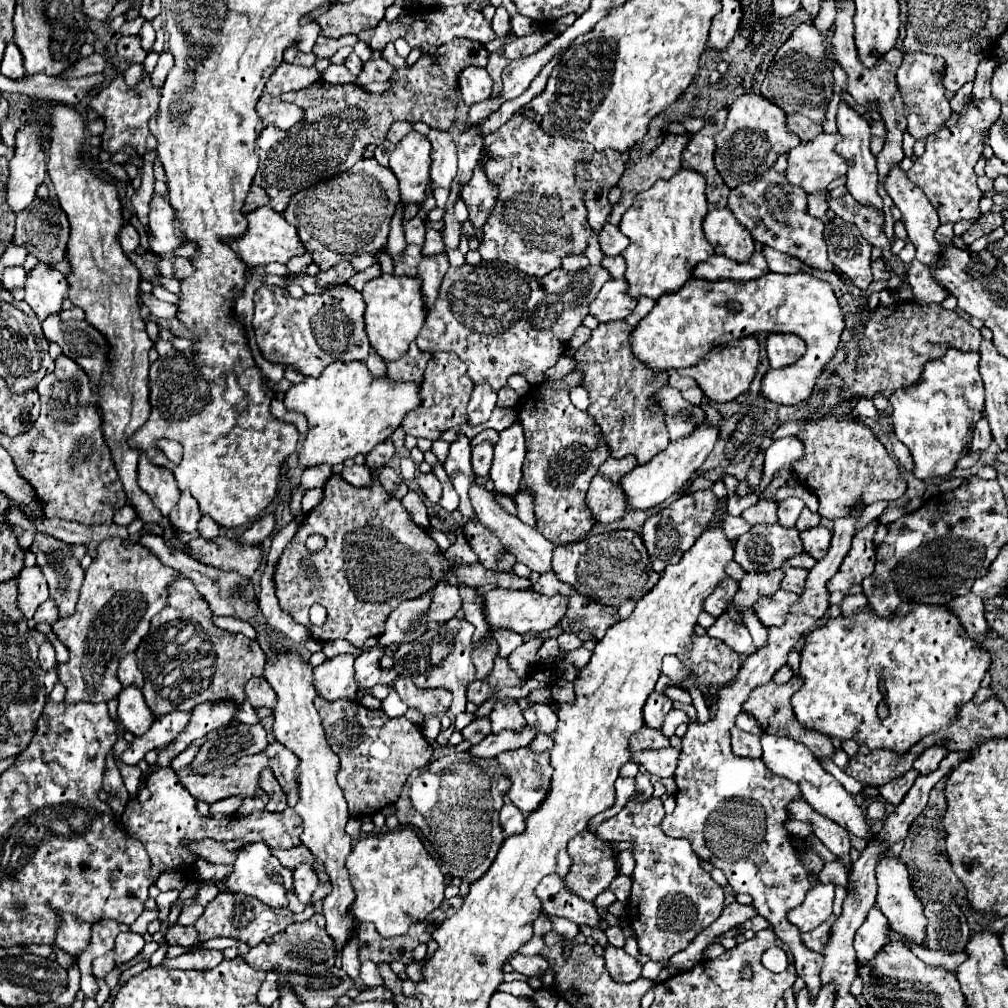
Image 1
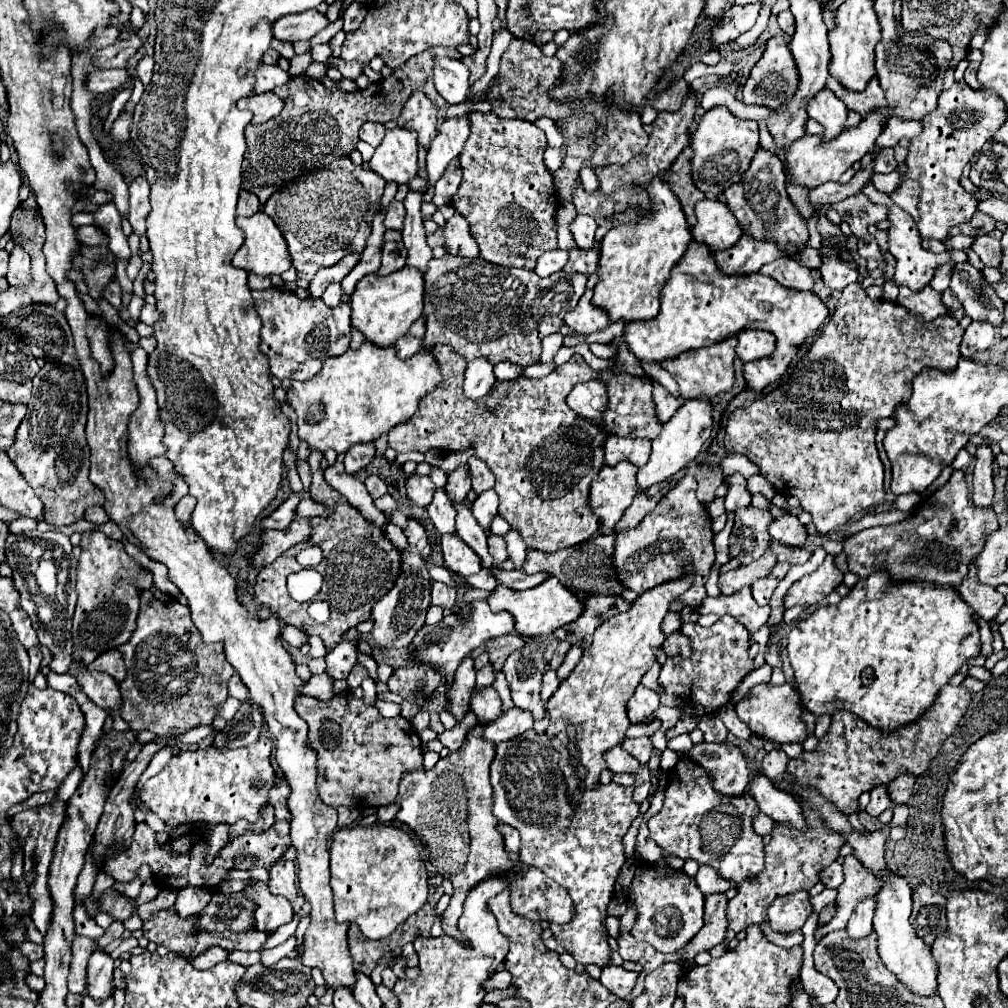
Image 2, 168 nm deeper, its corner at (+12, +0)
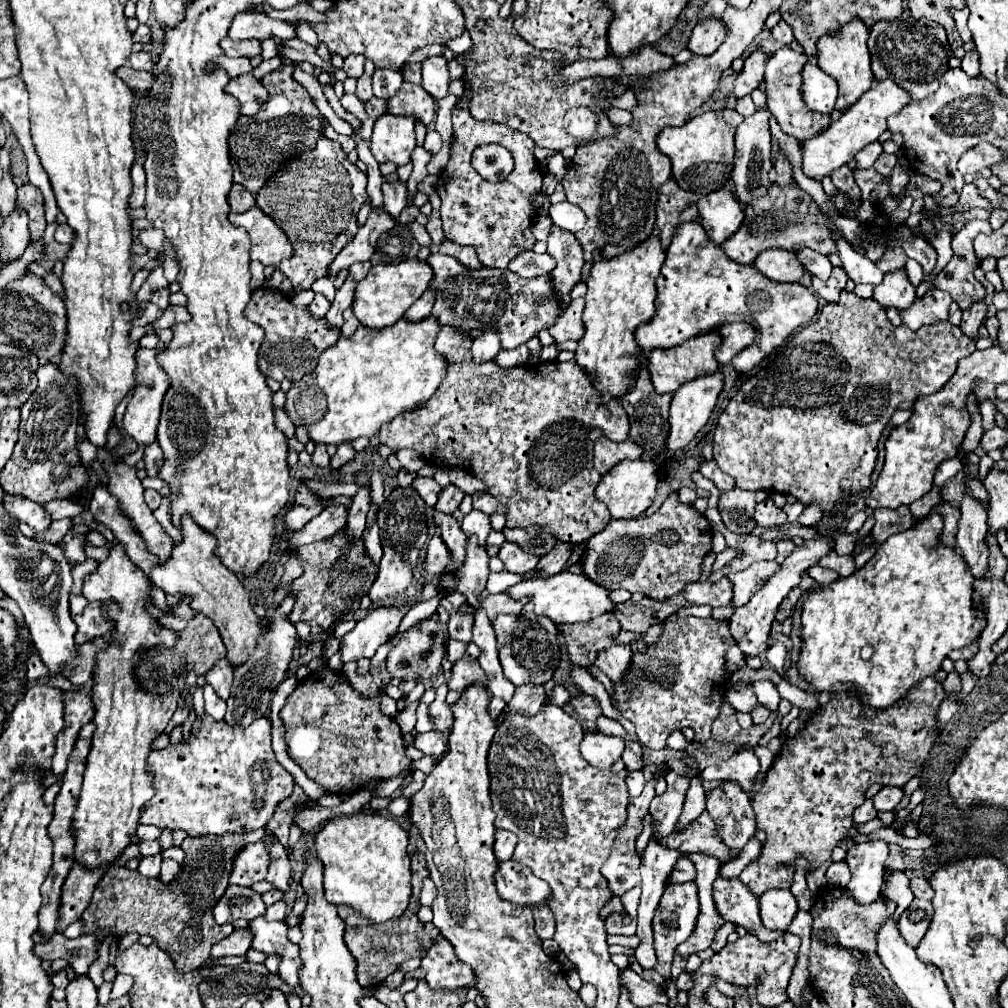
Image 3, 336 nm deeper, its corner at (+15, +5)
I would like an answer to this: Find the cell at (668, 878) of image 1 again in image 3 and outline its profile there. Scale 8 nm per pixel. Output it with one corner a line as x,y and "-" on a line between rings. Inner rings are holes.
695,882
668,885
660,903
658,903
654,921
652,921
654,949
656,949
656,957
658,957
658,963
654,969
665,978
665,985
667,986
671,982
674,949
676,949
676,945
684,943
690,937
692,929
696,927
696,917
698,917
698,893
696,893

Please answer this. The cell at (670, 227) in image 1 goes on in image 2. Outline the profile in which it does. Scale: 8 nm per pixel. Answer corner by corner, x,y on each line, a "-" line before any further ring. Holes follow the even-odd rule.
655,178
647,192
651,194
651,216
637,218
635,210
625,210
611,218
613,228
603,236
599,250
599,282
593,288
593,306
605,310
609,324
623,320
653,320
659,312
659,292
669,280
671,268
681,260
693,236
679,206
679,200
663,182

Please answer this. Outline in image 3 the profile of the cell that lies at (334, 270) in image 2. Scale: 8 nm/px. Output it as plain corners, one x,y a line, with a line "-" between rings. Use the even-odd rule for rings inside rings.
384,209
370,213
368,221
364,225
360,225
356,237
340,251
340,255
336,257
336,261
332,261
332,265
328,267
328,279
336,279
336,275
342,269
348,269
350,265
358,263
358,261
366,261
372,257
372,253
376,251
376,241
384,231
390,231
396,225
396,221
392,217
388,217
388,213
384,213

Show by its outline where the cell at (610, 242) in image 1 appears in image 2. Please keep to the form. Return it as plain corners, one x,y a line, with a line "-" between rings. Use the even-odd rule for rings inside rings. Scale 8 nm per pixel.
577,216
571,226
569,226
575,242
579,248
593,248
595,246
595,230
597,230
597,222
591,216

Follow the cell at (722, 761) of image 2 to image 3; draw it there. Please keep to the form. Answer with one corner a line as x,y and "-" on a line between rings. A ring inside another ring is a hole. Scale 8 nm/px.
724,781
722,785
706,791
706,809
720,825
718,835
736,853
756,833
756,815
752,801
738,781

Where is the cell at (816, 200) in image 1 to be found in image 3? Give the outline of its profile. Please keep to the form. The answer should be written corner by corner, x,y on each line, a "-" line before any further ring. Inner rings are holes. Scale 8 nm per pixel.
878,141
870,143
870,145
868,145
866,149
862,149
862,151
860,151
860,155
856,157
856,163
858,163
858,165
856,165
856,169
868,169
868,167
872,167
880,153
882,153
882,145
880,145

